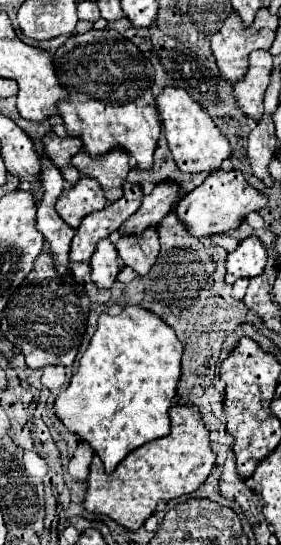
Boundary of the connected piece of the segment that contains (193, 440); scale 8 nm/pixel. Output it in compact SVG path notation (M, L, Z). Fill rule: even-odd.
M184 405L184 409L172 407L170 429L172 431L166 437L130 451L112 473L104 471L102 461L94 453L84 509L108 515L126 529L138 529L156 511L160 499L168 501L196 491L206 481L216 463L216 453L210 449L208 431L200 419L198 409L190 405Z

